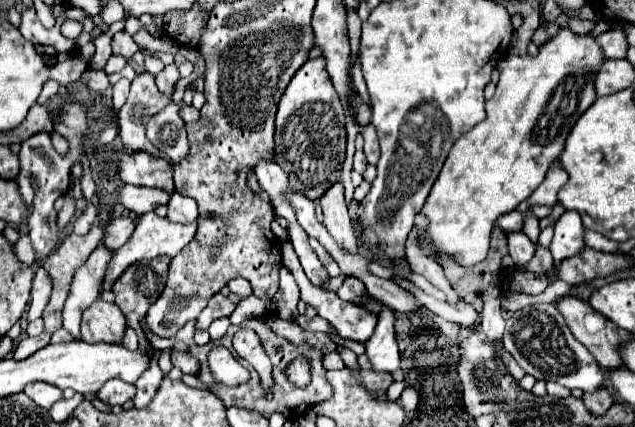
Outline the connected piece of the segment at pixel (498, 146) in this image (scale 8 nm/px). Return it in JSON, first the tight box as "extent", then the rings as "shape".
{"extent":[421,29,605,265],"shape":[[[561,29],[539,49],[537,57],[519,57],[509,53],[499,61],[497,69],[501,77],[495,95],[485,103],[485,121],[477,123],[451,147],[447,161],[431,187],[429,199],[421,209],[421,215],[429,219],[429,225],[423,231],[423,241],[429,249],[449,255],[459,265],[477,265],[487,257],[489,235],[495,221],[525,201],[545,179],[549,163],[563,153],[571,127],[595,101],[593,77],[603,59],[605,57],[593,37],[575,35],[569,29]]]}

